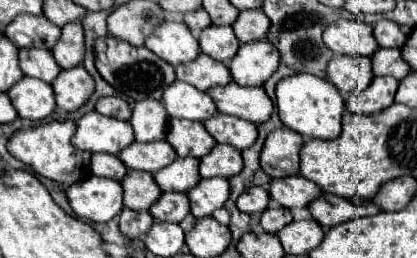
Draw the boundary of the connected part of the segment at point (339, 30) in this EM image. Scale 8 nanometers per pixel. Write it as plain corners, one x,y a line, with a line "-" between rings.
338,19
326,25
322,39
334,55
364,55
370,57
378,43
372,37
372,25
352,19

